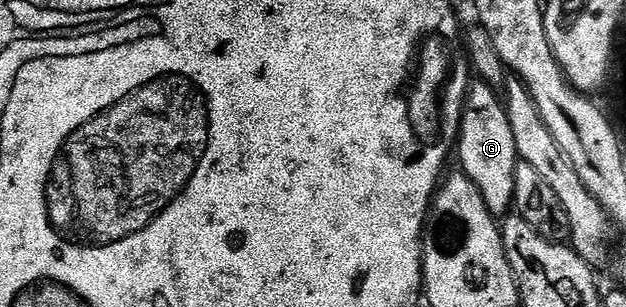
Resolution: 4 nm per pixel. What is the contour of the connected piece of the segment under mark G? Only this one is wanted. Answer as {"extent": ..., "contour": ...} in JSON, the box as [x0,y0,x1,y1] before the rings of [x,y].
{"extent":[456,82,519,217],"contour":[[[474,82],[467,91],[466,107],[462,109],[462,129],[458,132],[456,160],[457,156],[462,163],[461,175],[467,176],[480,190],[484,206],[488,206],[494,217],[505,217],[514,208],[516,166],[519,159],[505,103],[489,84]]]}

